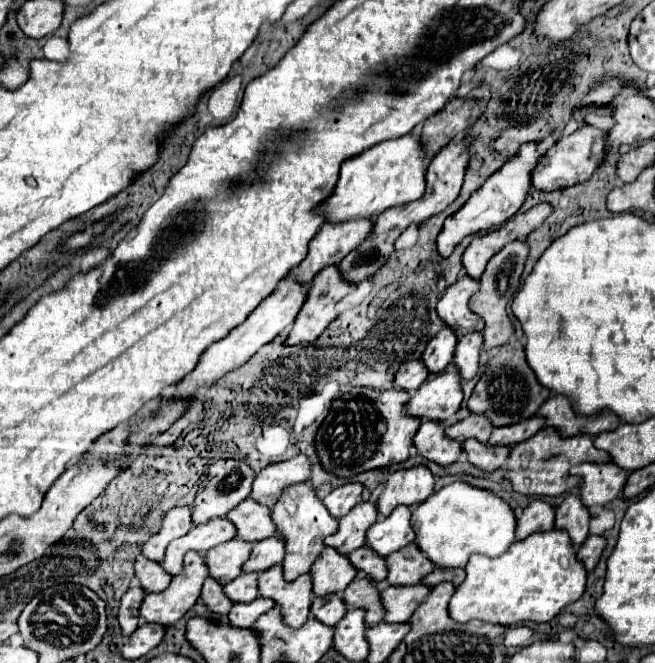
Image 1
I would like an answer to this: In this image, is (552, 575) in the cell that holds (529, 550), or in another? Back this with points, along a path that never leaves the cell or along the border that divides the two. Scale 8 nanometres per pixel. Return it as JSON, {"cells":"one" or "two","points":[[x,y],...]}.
{"cells":"one","points":[[542,564],[544,573]]}

